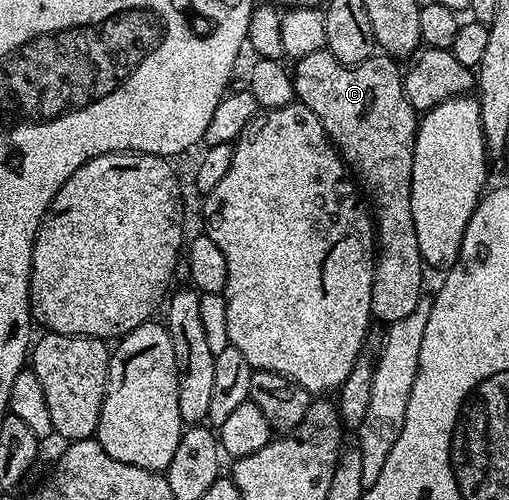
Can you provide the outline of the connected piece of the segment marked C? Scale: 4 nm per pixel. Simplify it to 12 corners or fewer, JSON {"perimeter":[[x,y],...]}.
{"perimeter":[[389,55],[292,65],[376,226],[370,312],[424,295],[410,202],[420,117]]}

